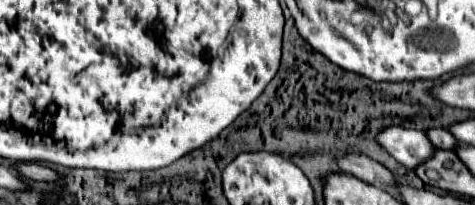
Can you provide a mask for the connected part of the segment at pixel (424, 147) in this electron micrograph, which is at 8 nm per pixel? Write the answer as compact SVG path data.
M402 126L386 128L386 132L380 132L378 142L406 168L414 170L420 164L424 164L428 158L434 156L436 148L428 140L428 136L420 130L406 130Z

